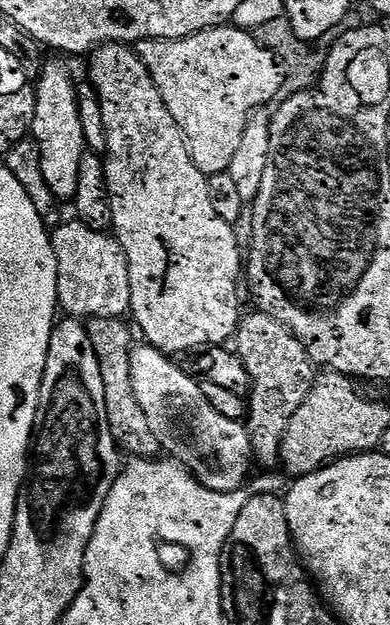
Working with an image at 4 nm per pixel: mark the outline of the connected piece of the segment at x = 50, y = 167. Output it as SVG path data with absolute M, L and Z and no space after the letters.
M43 63L32 101L30 132L40 150L40 171L44 174L44 182L48 182L48 190L52 190L60 202L73 201L76 182L80 182L80 162L88 152L84 126L81 125L79 95L79 89L74 89L74 80L64 65Z

